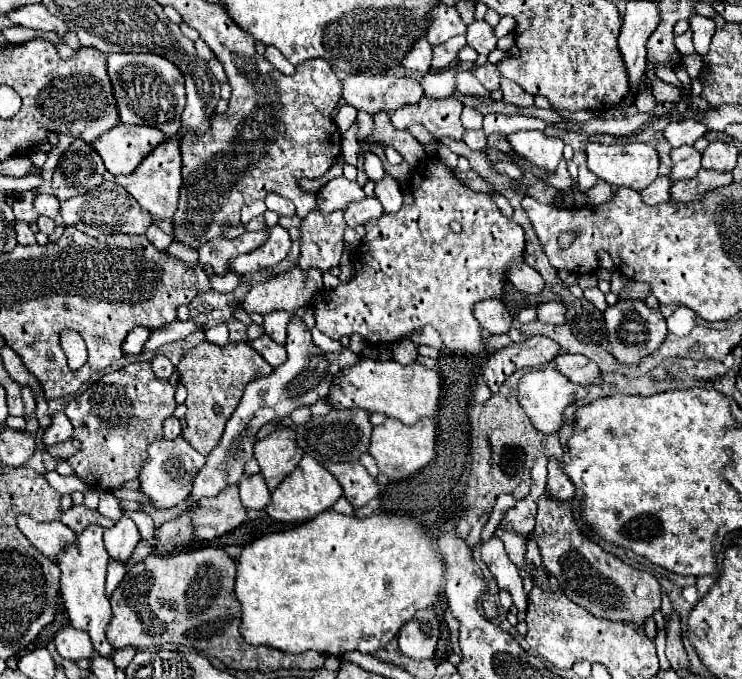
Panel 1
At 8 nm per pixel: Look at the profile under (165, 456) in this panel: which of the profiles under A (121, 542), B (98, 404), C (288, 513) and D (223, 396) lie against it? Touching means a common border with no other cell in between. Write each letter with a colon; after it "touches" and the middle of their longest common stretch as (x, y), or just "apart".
A: apart
B: touches (146, 456)
C: apart
D: touches (192, 445)

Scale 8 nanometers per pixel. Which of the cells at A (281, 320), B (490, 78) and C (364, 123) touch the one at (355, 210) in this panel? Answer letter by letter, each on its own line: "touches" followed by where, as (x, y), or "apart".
A: apart
B: apart
C: apart

